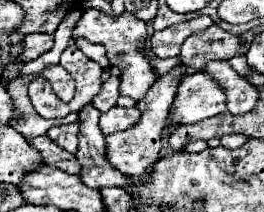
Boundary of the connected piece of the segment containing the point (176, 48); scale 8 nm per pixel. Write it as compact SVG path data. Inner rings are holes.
M198 16L194 20L168 26L164 30L152 34L150 46L152 46L154 54L159 58L166 59L178 56L184 38L190 36L190 34L194 34L194 32L200 32L200 30L208 28L210 24L212 24L212 18L210 16Z

